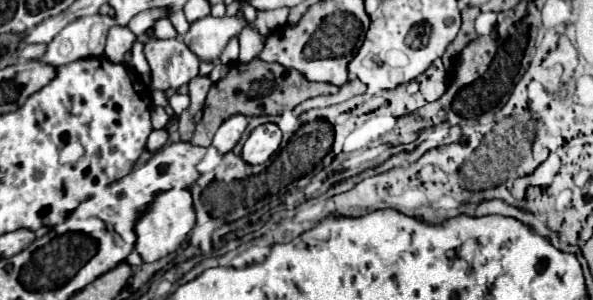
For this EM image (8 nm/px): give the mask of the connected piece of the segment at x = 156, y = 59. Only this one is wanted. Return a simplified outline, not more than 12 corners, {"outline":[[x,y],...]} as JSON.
{"outline":[[155,39],[143,51],[151,89],[179,89],[199,73],[181,39]]}

